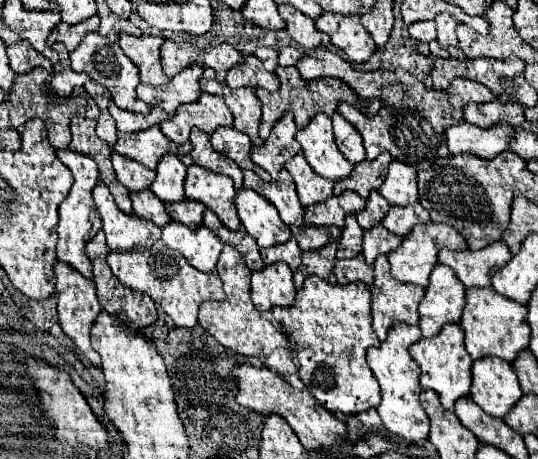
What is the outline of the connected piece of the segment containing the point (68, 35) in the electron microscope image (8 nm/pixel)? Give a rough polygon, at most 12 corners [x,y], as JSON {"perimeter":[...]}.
{"perimeter":[[99,16],[67,26],[59,24],[49,34],[47,44],[65,44],[71,52],[87,32],[99,30]]}

